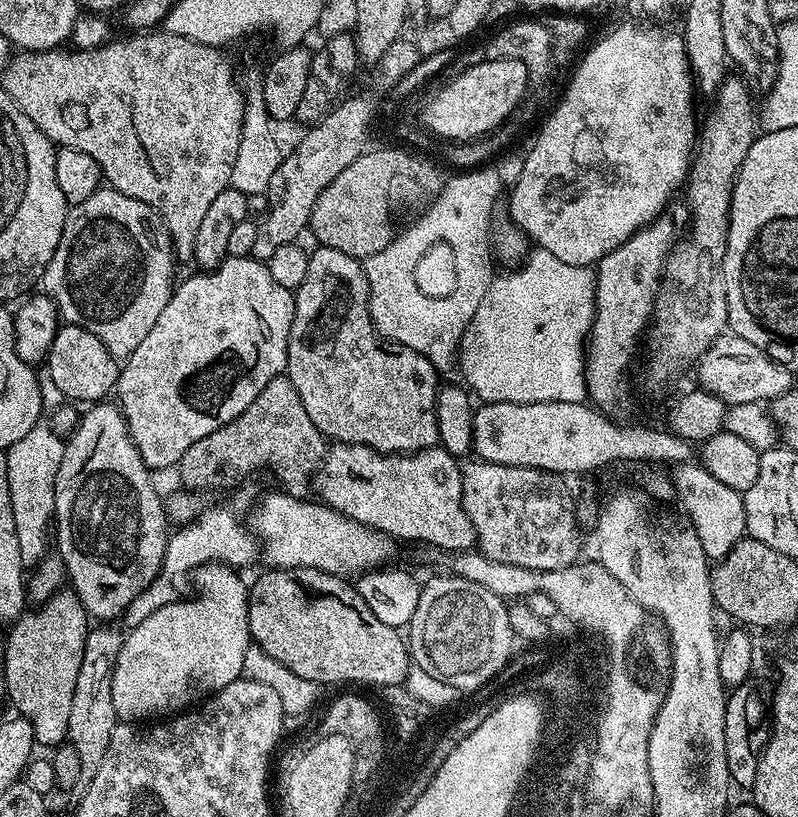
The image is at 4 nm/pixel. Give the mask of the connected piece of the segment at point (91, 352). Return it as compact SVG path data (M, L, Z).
M67 322L61 323L54 334L53 344L46 357L47 364L46 375L52 379L54 386L58 386L61 397L65 401L81 400L84 406L111 397L121 369L117 357L112 356L104 343L90 334L90 330L81 324Z

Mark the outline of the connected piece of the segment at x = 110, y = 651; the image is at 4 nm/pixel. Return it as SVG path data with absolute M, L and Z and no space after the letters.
M116 626L96 627L89 631L86 650L82 650L82 666L78 669L78 683L74 685L74 703L70 705L67 739L67 743L72 744L74 750L78 750L78 758L82 758L80 784L84 786L92 781L94 774L98 774L98 766L102 766L102 758L106 758L110 738L118 723L114 710L112 679L120 648L124 644L124 636L119 627L118 629L112 628Z

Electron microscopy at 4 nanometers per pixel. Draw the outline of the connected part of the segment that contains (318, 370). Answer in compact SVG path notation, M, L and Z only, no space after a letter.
M323 246L315 250L308 258L306 278L294 292L294 322L290 322L286 369L289 382L298 390L302 406L306 406L306 414L310 414L310 422L329 441L361 444L375 452L407 454L437 447L436 393L442 380L436 368L418 350L385 340L376 331L368 309L364 265L357 257Z

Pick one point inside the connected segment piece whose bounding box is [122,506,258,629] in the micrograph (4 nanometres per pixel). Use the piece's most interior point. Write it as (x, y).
(208, 539)

